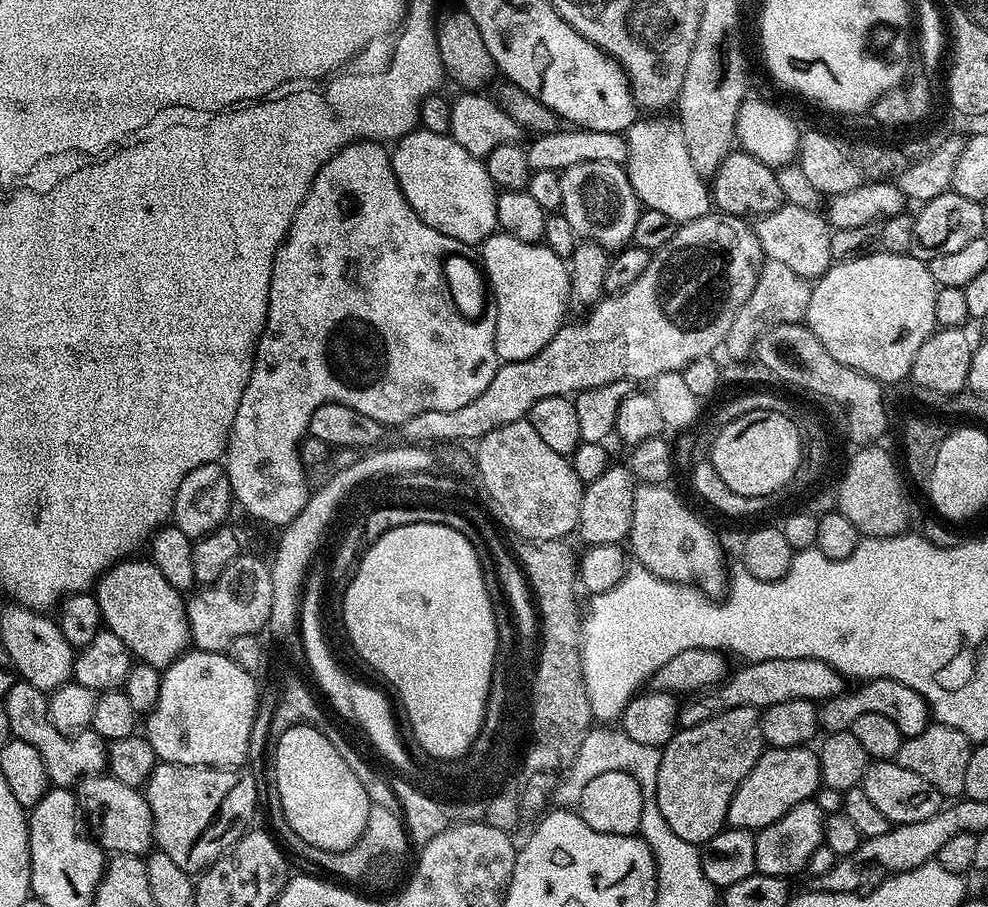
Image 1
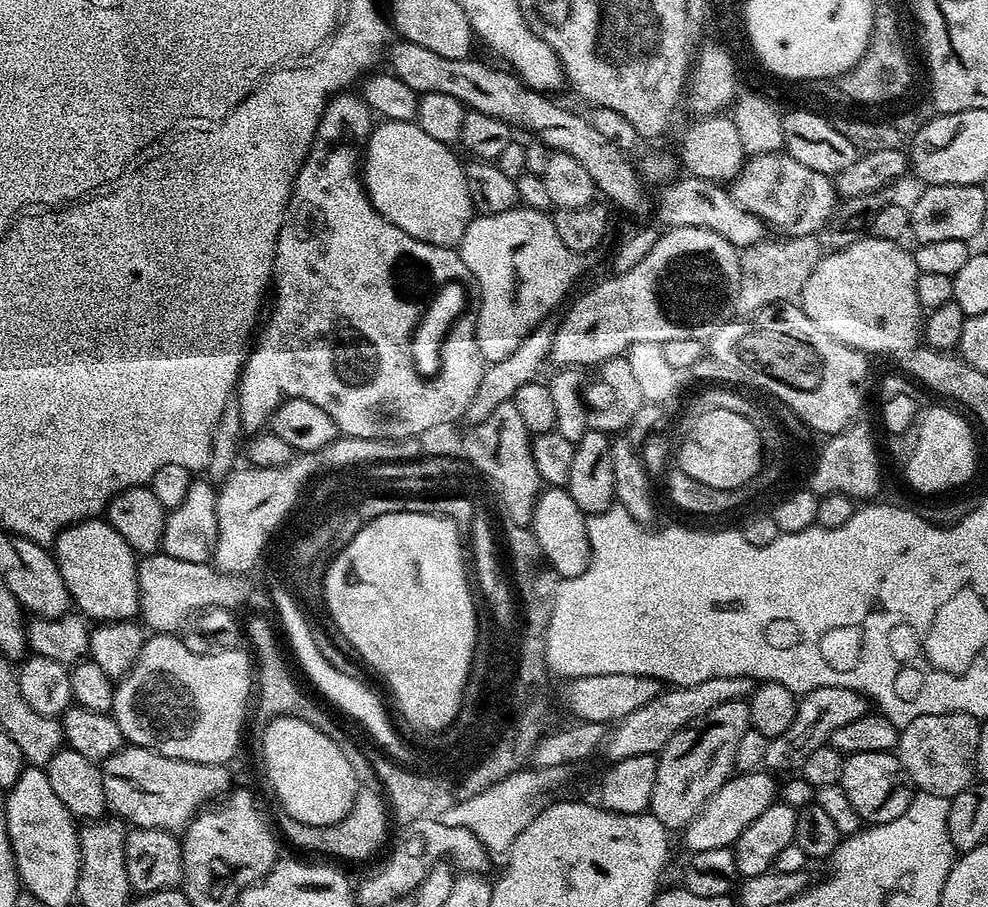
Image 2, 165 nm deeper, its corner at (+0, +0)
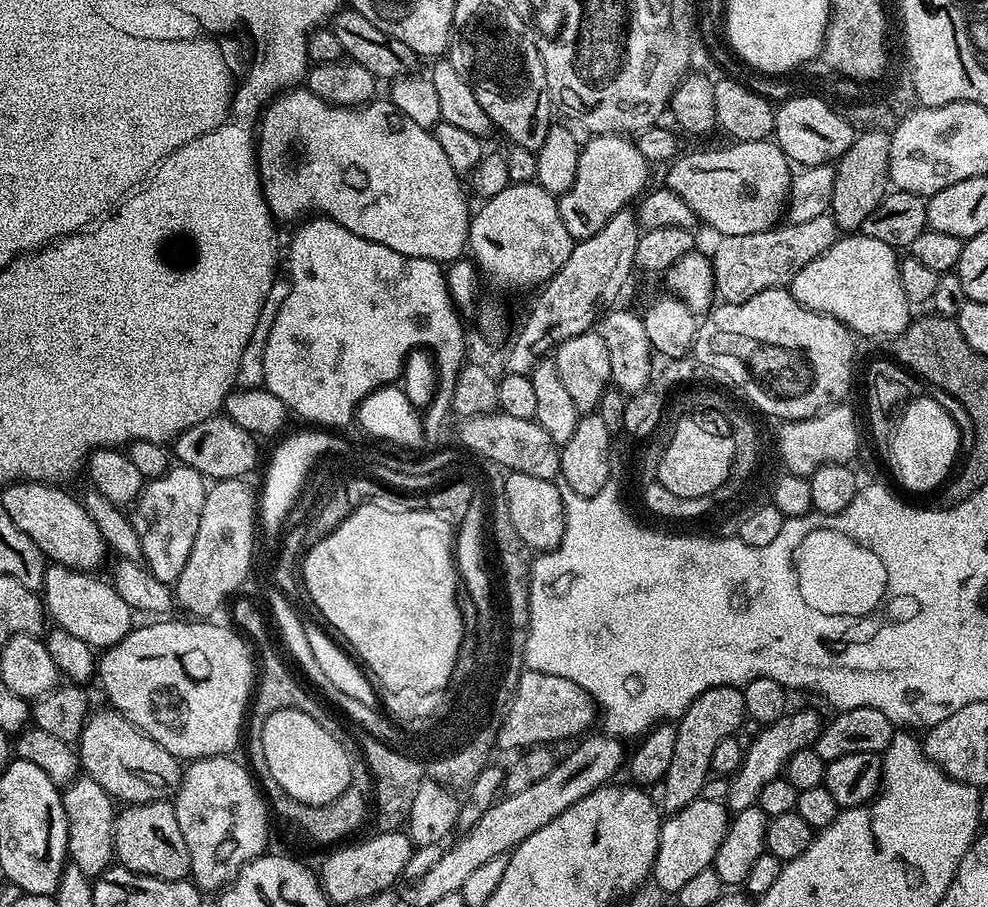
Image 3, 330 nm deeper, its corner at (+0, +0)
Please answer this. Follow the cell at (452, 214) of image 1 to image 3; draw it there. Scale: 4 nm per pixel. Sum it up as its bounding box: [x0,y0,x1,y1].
[254,86,470,262]

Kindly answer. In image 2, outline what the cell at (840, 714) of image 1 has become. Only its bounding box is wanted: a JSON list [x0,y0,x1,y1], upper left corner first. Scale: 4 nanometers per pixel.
[763,686,870,774]

